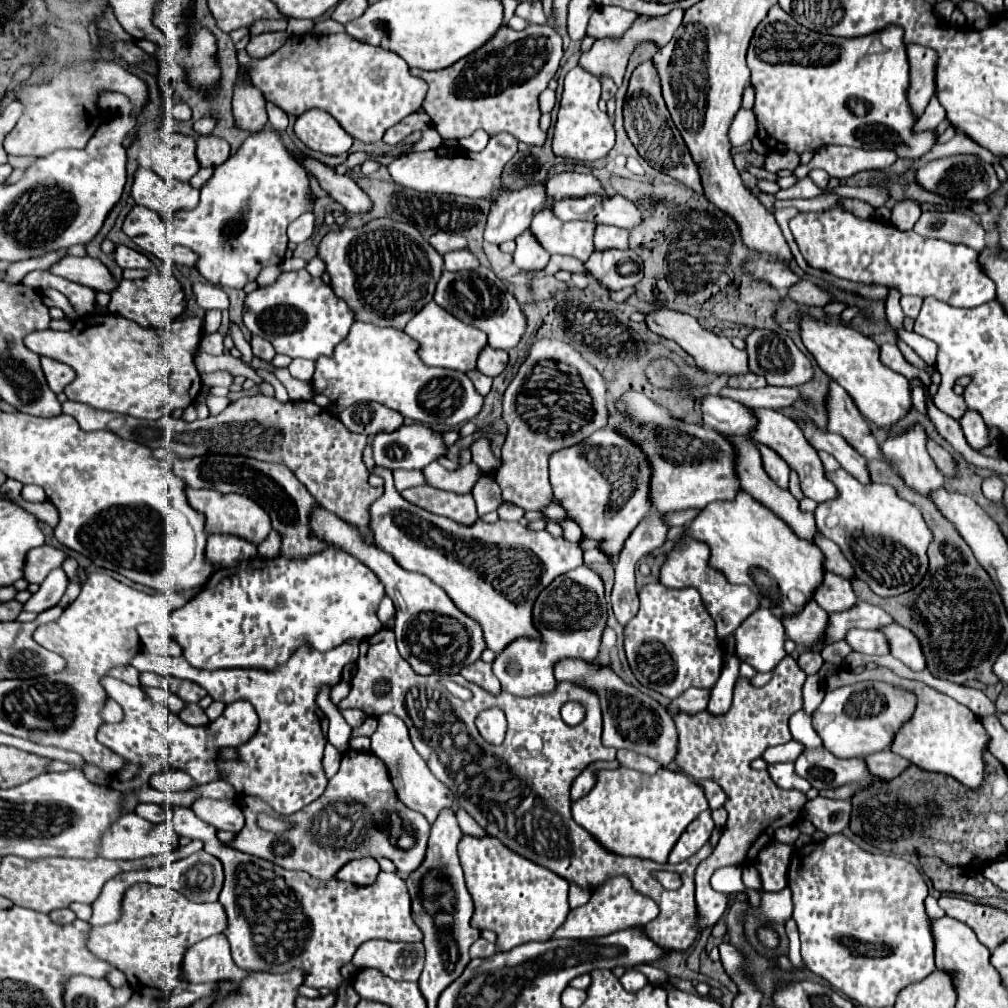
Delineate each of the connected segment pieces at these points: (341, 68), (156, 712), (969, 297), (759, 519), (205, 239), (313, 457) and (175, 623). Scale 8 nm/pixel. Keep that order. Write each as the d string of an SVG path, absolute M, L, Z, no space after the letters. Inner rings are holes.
M347 33L339 35L297 35L289 37L287 43L273 55L253 59L245 51L239 51L239 63L251 69L253 85L263 93L265 101L275 103L287 115L303 115L309 109L323 109L335 117L335 121L353 137L363 143L379 143L385 131L397 125L411 113L417 113L423 105L427 83L409 73L409 65L395 53L369 43L355 41Z
M109 675L101 679L101 685L107 691L107 695L123 707L123 713L125 713L121 723L115 723L115 725L103 723L97 733L97 739L105 747L121 755L125 761L123 769L111 777L111 787L123 793L133 793L141 787L147 787L151 777L161 773L167 767L185 771L199 785L217 781L219 773L213 765L213 759L217 757L217 749L223 745L235 747L235 745L241 745L243 741L249 741L259 725L253 705L245 699L225 705L223 715L211 721L209 725L195 727L195 725L183 723L165 705L159 705L153 699L149 699L141 687L133 687ZM141 753L143 753L143 759L141 759ZM141 763L143 763L143 769L141 769Z
M841 205L821 213L799 213L789 221L789 227L809 267L827 271L835 277L865 285L883 285L887 289L897 289L901 295L919 295L919 297L933 295L935 299L951 307L977 307L995 299L995 283L983 273L979 253L967 245L955 245L943 239L921 237L915 231L899 231L897 227L887 225L877 217L861 219L845 211Z
M739 491L737 501L715 501L705 509L701 509L701 513L693 519L691 527L685 529L684 534L691 539L707 543L711 549L711 567L723 571L731 583L747 585L757 595L759 605L767 607L777 619L785 619L785 615L799 613L805 607L805 603L813 599L815 591L823 585L825 577L823 553L805 539L799 539L787 527L785 521L781 521L775 513L767 511L767 507L757 503L753 497L747 497L743 491Z
M265 129L249 135L243 145L223 165L215 167L213 177L201 187L201 201L195 209L181 209L171 219L171 241L185 245L199 253L199 273L221 287L243 289L249 281L255 281L259 271L267 265L279 265L287 251L287 225L301 213L309 211L307 189L309 179L303 165L287 153L279 131Z
M259 393L229 403L227 409L223 409L215 417L195 419L191 423L183 419L173 419L169 415L161 417L159 421L135 419L111 411L91 409L75 401L65 401L63 413L75 417L83 431L113 431L123 439L139 441L151 449L165 447L173 455L183 459L219 453L243 455L267 463L281 463L295 473L295 477L327 511L359 527L367 527L371 523L369 509L383 495L383 487L371 487L367 483L369 471L363 463L363 449L369 437L349 431L337 415L315 405L313 401L281 403L275 397L265 397Z
M327 549L323 553L305 557L305 559L287 559L287 557L273 557L273 559L263 559L263 557L253 557L249 561L239 563L237 567L223 567L217 569L211 579L203 585L203 589L191 597L183 607L175 609L171 613L171 637L181 645L183 649L183 657L197 669L229 669L229 667L257 667L257 669L275 669L277 665L281 665L283 661L287 661L287 657L291 657L291 653L297 649L297 645L301 643L309 643L319 651L327 651L333 649L335 645L345 643L347 639L367 639L371 635L375 635L381 629L381 621L377 619L377 607L381 603L381 599L385 597L385 589L379 581L379 577L375 577L375 573L363 565L357 557L351 557L347 551L337 551L337 549Z

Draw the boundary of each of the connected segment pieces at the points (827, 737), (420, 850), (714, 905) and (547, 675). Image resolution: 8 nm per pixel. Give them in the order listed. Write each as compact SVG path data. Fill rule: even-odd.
M859 681L825 693L823 703L815 709L813 729L835 757L867 757L891 747L895 733L911 719L915 695L885 681Z
M345 751L341 759L341 767L329 779L325 793L311 805L303 807L299 813L291 817L279 817L279 819L293 819L293 827L289 827L287 831L271 833L257 825L257 817L261 813L269 813L277 817L265 801L241 797L239 805L245 813L245 827L241 829L239 835L235 835L235 841L229 843L231 847L243 853L273 861L283 869L305 871L311 877L321 881L333 879L335 873L343 865L347 865L347 861L353 861L353 859L387 857L397 865L397 869L403 875L409 875L411 871L415 871L425 859L431 825L421 813L407 809L397 799L395 789L389 783L383 761L374 754ZM393 819L395 819L395 825L399 825L401 829L403 825L411 829L411 837L413 837L411 847L401 849L397 847L397 843L391 843Z
M787 655L773 671L773 677L767 685L755 687L751 679L739 677L733 689L733 703L731 709L723 715L713 715L709 711L699 711L695 715L687 715L679 711L675 715L675 725L679 733L675 765L693 777L695 781L711 779L723 787L729 801L727 809L727 823L723 827L721 839L713 853L699 863L695 871L695 899L701 913L701 929L713 925L723 911L727 909L729 895L711 889L709 879L711 875L729 865L747 865L757 859L757 853L773 841L773 835L779 827L797 825L801 821L801 811L807 803L807 795L797 789L781 789L771 779L769 771L757 771L751 767L753 757L761 757L761 753L773 745L791 741L789 733L789 717L797 713L803 705L801 687L807 675L797 665L797 661Z
M581 565L579 569L559 575L535 601L533 621L541 633L541 641L519 639L513 641L503 653L493 661L493 671L501 681L501 687L519 697L535 697L555 691L553 665L563 657L581 657L593 661L599 655L601 635L607 625L607 601L601 577Z

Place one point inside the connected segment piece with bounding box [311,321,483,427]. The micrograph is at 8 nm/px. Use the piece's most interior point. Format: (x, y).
(374, 363)

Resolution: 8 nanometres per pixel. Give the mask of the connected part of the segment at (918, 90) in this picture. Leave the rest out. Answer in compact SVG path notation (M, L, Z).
M909 43L907 57L911 65L911 85L909 85L909 103L917 117L921 117L929 99L935 93L935 67L937 53L929 47Z

